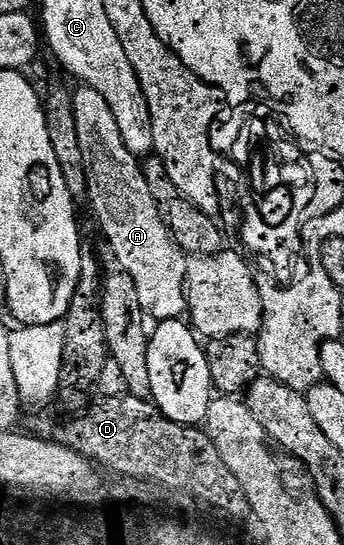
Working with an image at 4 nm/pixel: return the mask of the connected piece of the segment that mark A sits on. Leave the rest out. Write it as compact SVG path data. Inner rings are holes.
M80 86L72 92L74 121L77 123L78 143L81 146L88 179L88 199L90 209L96 215L108 239L107 247L116 255L116 263L123 268L130 278L134 278L134 286L138 288L138 302L144 307L153 321L179 320L185 315L188 306L186 285L188 282L188 262L186 255L168 230L168 225L160 217L158 206L150 194L150 186L144 177L144 169L137 153L131 152L122 138L122 130L118 130L118 122L114 118L114 110L98 90Z

